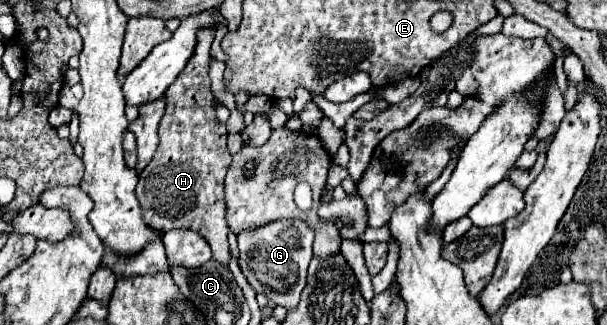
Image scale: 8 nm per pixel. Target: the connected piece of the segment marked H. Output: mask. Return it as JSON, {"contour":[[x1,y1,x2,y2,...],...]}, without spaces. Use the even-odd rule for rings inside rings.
{"contour":[[212,30,198,32,198,48,174,84,166,90,166,114,158,128,158,150,150,164,142,170,136,196,142,204,144,222,164,234,174,228,196,230,212,246,214,258,228,266,228,224,224,200,224,176,232,162,226,148,226,126,218,122,214,112,214,96,210,90,210,44]]}

